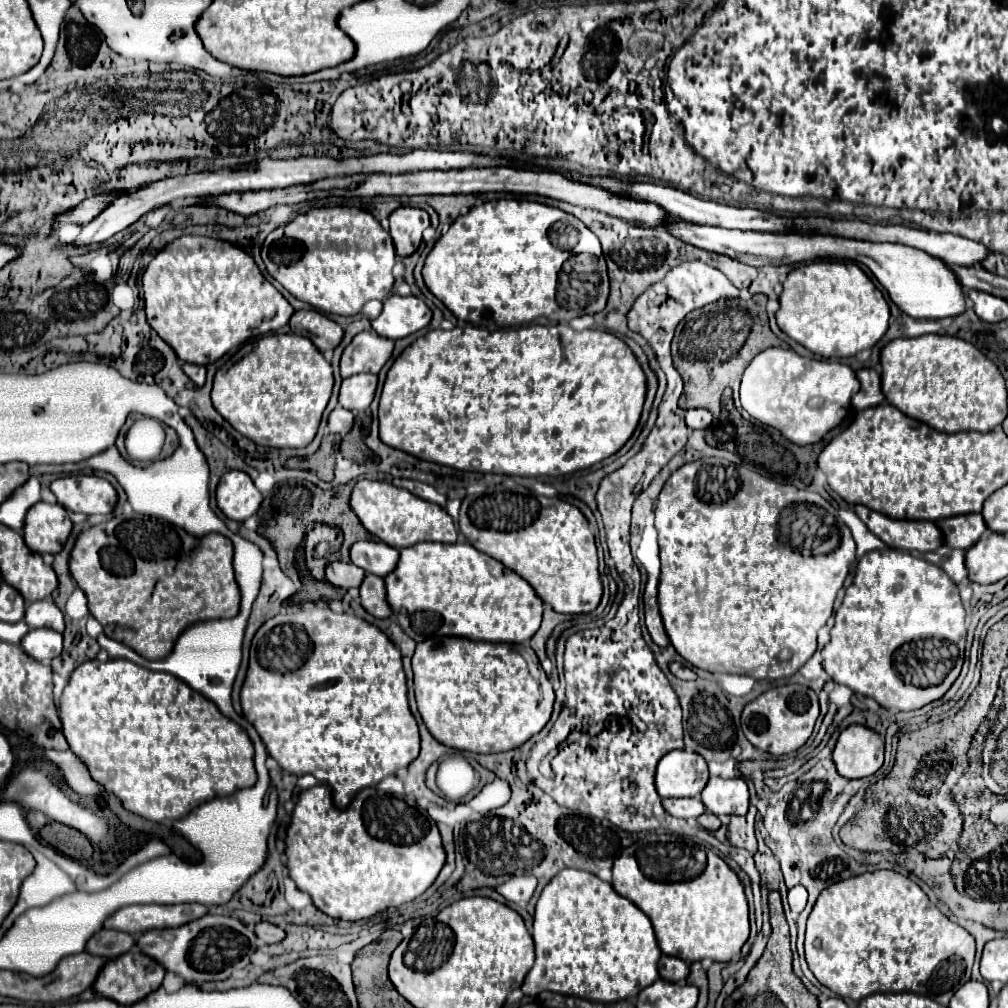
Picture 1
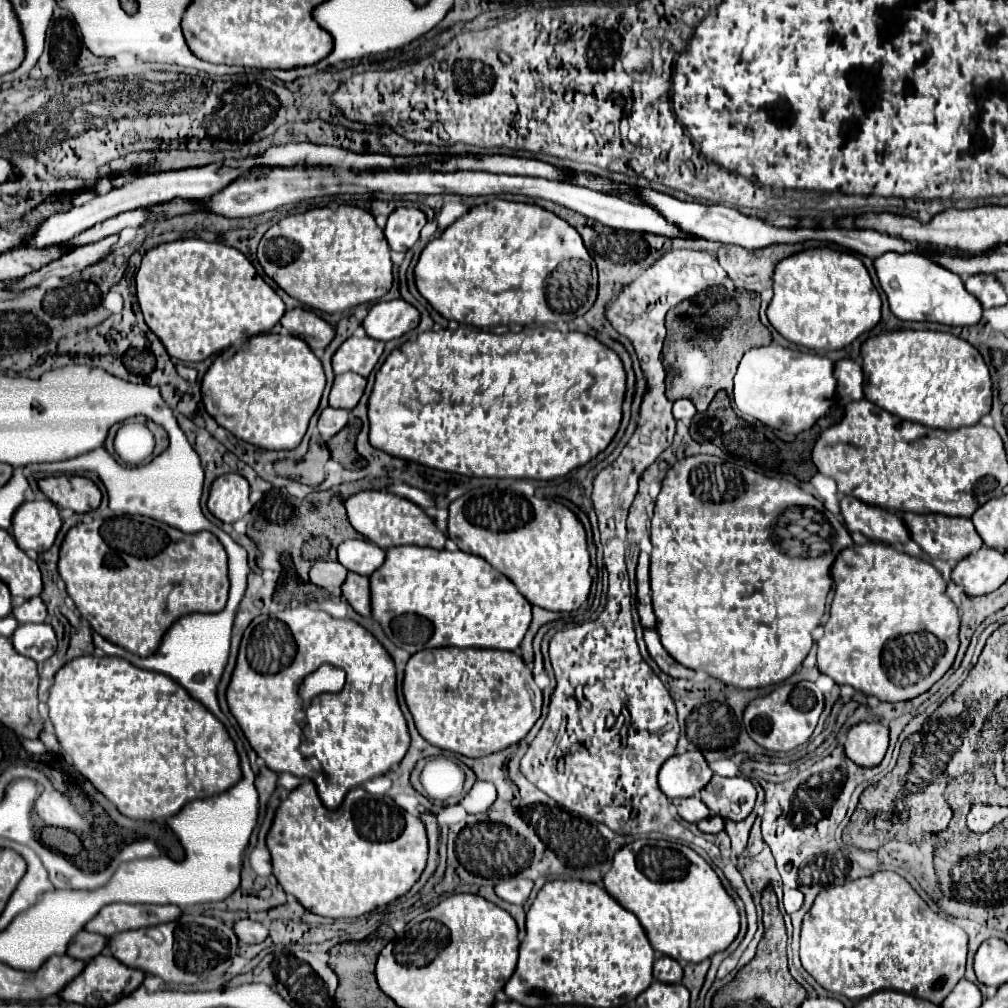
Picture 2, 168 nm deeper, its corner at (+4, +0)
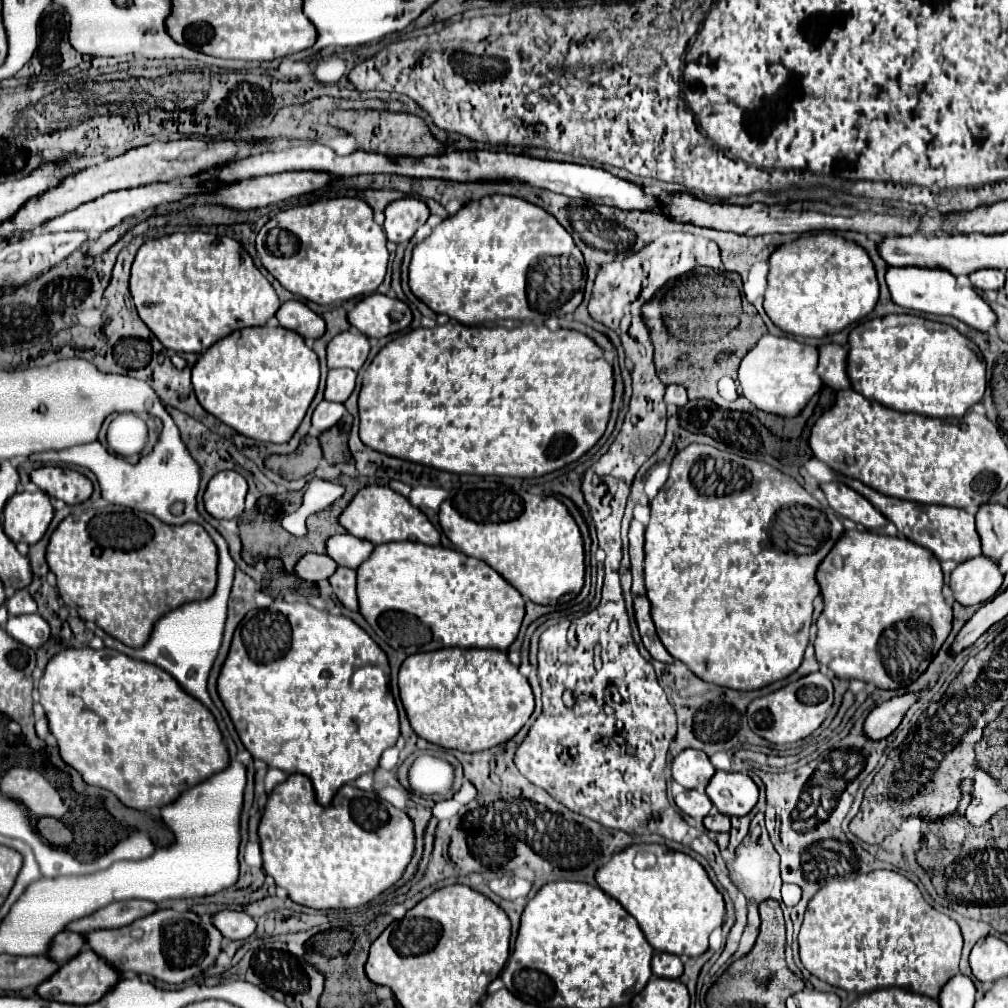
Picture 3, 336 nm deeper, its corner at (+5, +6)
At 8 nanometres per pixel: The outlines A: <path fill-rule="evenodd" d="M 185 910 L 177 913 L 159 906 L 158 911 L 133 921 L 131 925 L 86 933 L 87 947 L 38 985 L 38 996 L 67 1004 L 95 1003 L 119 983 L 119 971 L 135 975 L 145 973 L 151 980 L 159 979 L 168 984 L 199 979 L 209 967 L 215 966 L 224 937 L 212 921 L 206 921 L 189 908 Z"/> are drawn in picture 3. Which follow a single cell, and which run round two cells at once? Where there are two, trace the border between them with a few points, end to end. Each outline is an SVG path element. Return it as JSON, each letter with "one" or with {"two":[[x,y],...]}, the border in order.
{"A":{"two":[[87,947],[94,950],[118,971]]}}

